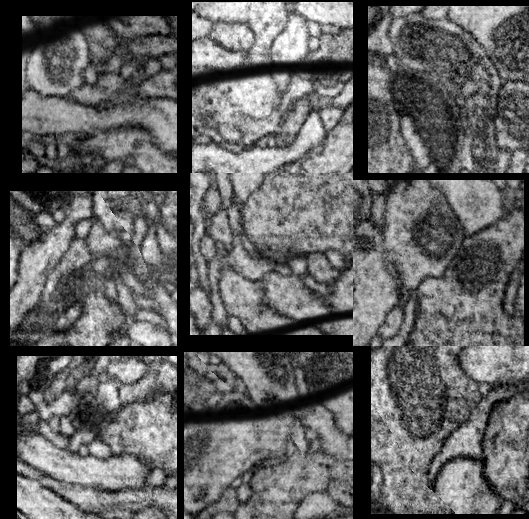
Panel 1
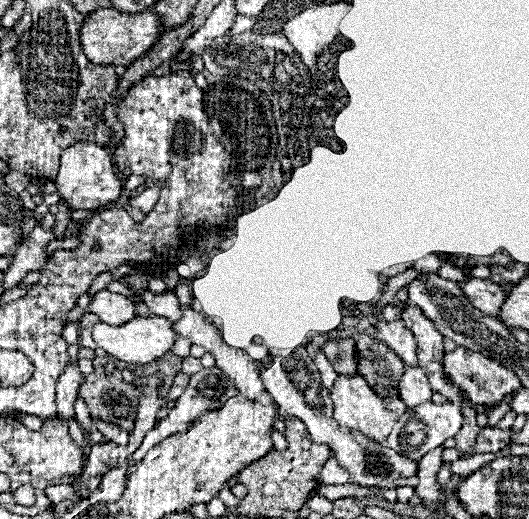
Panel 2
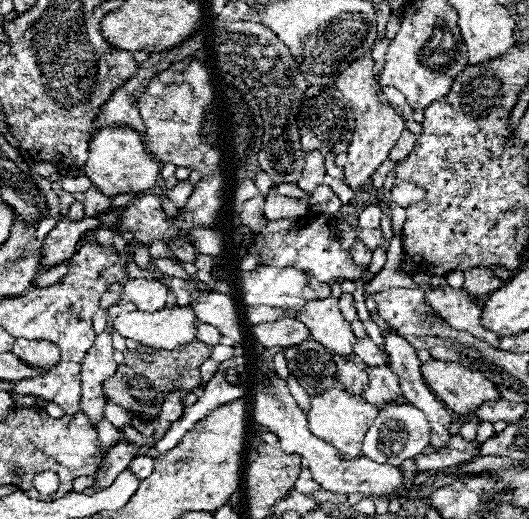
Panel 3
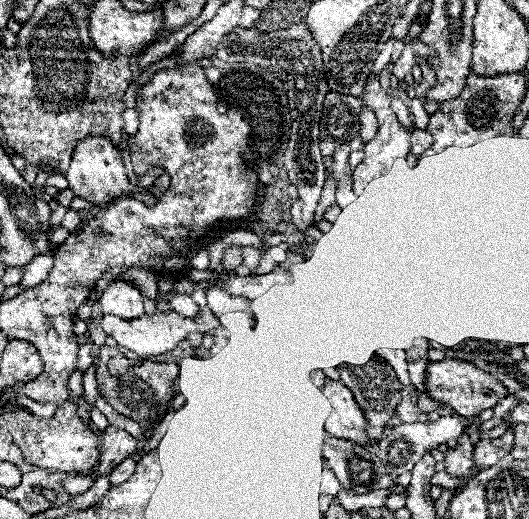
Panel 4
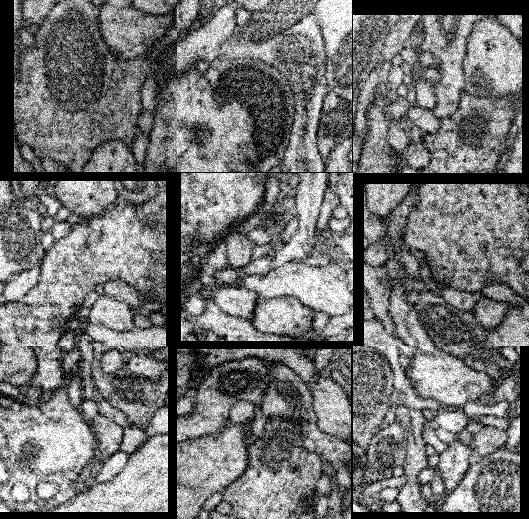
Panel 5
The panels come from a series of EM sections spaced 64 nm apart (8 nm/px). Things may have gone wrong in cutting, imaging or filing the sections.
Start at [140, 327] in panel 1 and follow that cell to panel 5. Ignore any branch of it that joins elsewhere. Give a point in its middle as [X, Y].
[107, 312]

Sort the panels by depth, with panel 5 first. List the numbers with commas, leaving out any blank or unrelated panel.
5, 4, 2, 3, 1

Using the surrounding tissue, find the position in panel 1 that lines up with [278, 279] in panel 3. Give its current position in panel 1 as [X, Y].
[133, 464]

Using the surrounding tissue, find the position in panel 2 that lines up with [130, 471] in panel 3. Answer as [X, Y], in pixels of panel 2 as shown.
[103, 481]

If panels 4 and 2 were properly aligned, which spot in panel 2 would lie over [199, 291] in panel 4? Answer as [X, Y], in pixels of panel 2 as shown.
[188, 301]

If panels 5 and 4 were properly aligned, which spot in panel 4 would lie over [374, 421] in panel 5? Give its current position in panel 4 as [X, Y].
[384, 428]

